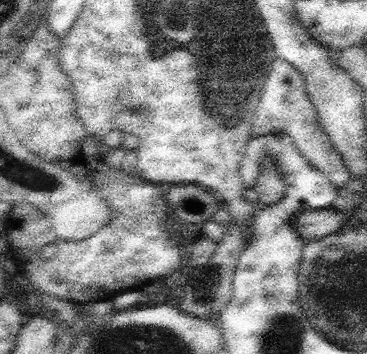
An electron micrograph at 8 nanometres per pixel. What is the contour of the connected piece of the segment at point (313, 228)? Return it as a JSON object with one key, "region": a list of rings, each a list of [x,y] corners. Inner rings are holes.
{"region":[[[331,207],[297,214],[295,225],[299,231],[301,243],[307,245],[309,242],[315,243],[326,236],[335,236],[351,215],[349,213],[337,213]]]}

